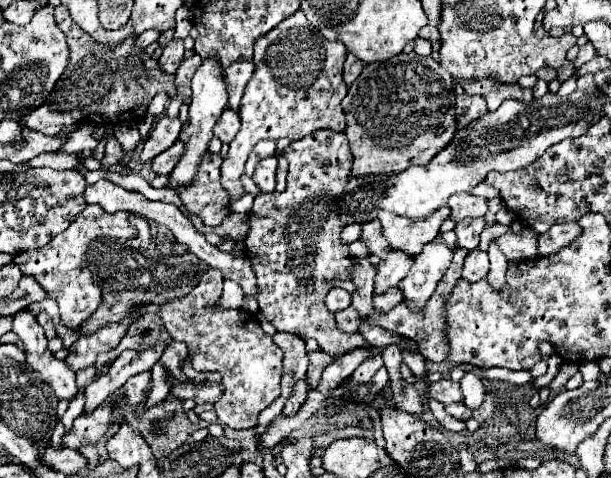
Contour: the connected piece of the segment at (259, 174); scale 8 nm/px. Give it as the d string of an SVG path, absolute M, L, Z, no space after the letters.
M272 155L272 157L266 157L258 163L256 171L254 171L254 183L258 185L258 189L262 193L270 193L275 190L276 186L276 172L278 167L278 159Z

